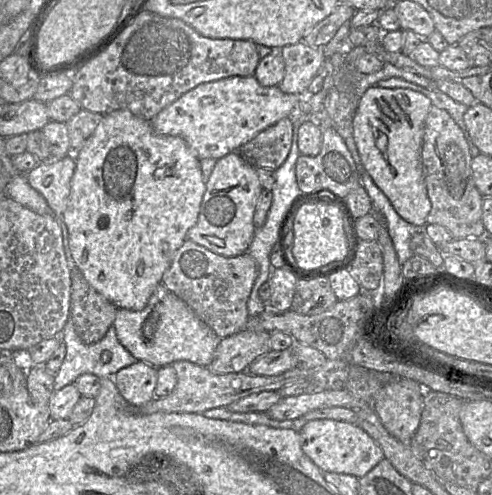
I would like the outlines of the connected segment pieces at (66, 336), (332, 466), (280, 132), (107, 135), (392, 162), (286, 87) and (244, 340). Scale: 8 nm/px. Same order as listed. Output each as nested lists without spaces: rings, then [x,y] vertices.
[[[69,315],[59,338],[66,346],[66,353],[54,379],[54,391],[72,384],[80,375],[85,373],[96,375],[100,379],[104,377],[113,378],[120,369],[130,366],[137,361],[117,339],[114,325],[108,329],[106,335],[99,342],[88,345],[78,337]]]
[[[331,419],[308,421],[300,431],[300,436],[303,452],[322,472],[349,474],[361,478],[385,458],[382,448],[366,431],[348,422]]]
[[[285,117],[261,131],[237,152],[255,167],[276,170],[286,160],[292,140],[292,118]]]
[[[127,109],[104,114],[94,133],[86,140],[79,151],[75,151],[75,157],[76,169],[72,177],[71,192],[67,207],[61,216],[68,228],[69,246],[73,259],[85,279],[97,292],[118,308],[141,311],[147,306],[155,288],[162,283],[163,274],[170,266],[177,250],[187,239],[188,230],[198,221],[201,202],[206,191],[201,161],[182,137],[158,134],[150,120],[135,116]]]
[[[374,85],[360,98],[352,121],[353,138],[364,170],[386,195],[398,215],[416,228],[424,228],[427,225],[427,216],[431,210],[421,162],[424,124],[431,106],[432,102],[420,92],[406,88],[387,89]]]
[[[303,41],[281,48],[285,75],[278,85],[288,94],[305,94],[313,78],[326,66],[322,47],[310,47]]]
[[[243,330],[220,340],[207,368],[215,374],[244,372],[256,358],[270,350],[269,332]]]

